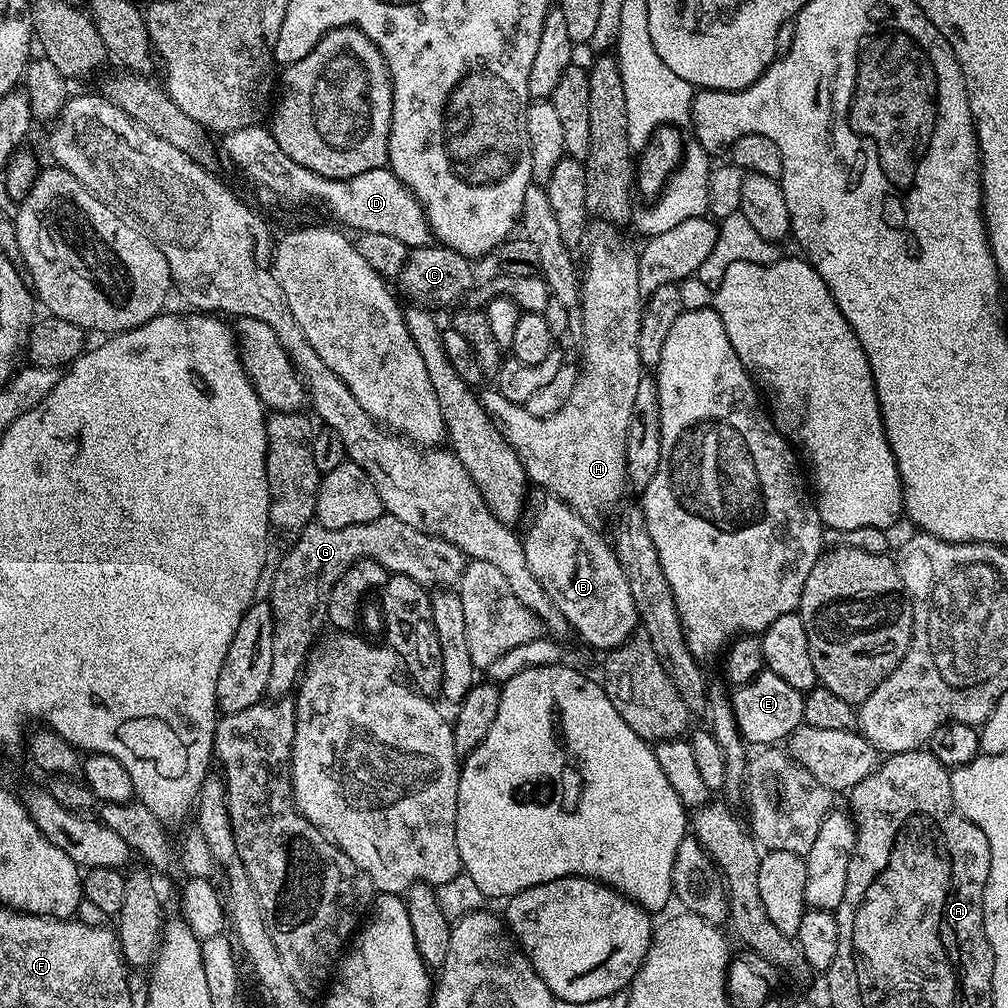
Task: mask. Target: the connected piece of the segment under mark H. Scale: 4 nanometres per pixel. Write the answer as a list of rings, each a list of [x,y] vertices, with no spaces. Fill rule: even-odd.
[[[600,222],[595,228],[591,233],[592,241],[591,236],[587,241],[588,261],[582,264],[580,286],[584,365],[579,365],[576,385],[566,406],[546,418],[534,418],[525,405],[510,402],[510,398],[506,398],[495,387],[485,387],[485,392],[479,393],[482,406],[493,416],[504,439],[518,454],[529,481],[536,483],[537,480],[545,488],[545,493],[557,496],[589,522],[596,522],[603,512],[610,511],[623,498],[626,489],[626,434],[630,430],[630,414],[634,410],[634,397],[638,394],[638,382],[642,375],[638,358],[638,330],[646,303],[638,282],[640,258],[637,245],[632,245],[620,233],[623,231],[613,224]]]

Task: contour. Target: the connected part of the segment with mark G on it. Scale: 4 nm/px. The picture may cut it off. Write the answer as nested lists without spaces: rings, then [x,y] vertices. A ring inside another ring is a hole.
[[[387,514],[362,526],[342,526],[342,530],[330,530],[313,522],[285,552],[288,553],[285,554],[284,561],[281,562],[280,569],[272,580],[272,596],[270,595],[274,618],[274,654],[270,657],[267,695],[272,698],[287,697],[297,687],[304,670],[305,659],[321,635],[320,627],[325,627],[326,624],[324,603],[328,601],[332,587],[340,581],[342,574],[346,574],[349,566],[359,560],[373,560],[388,573],[412,578],[414,582],[425,586],[456,586],[459,585],[466,563],[464,553],[455,548],[449,540],[439,536],[427,536],[422,530],[414,530],[414,526],[406,526],[406,522],[398,522],[398,518]]]

